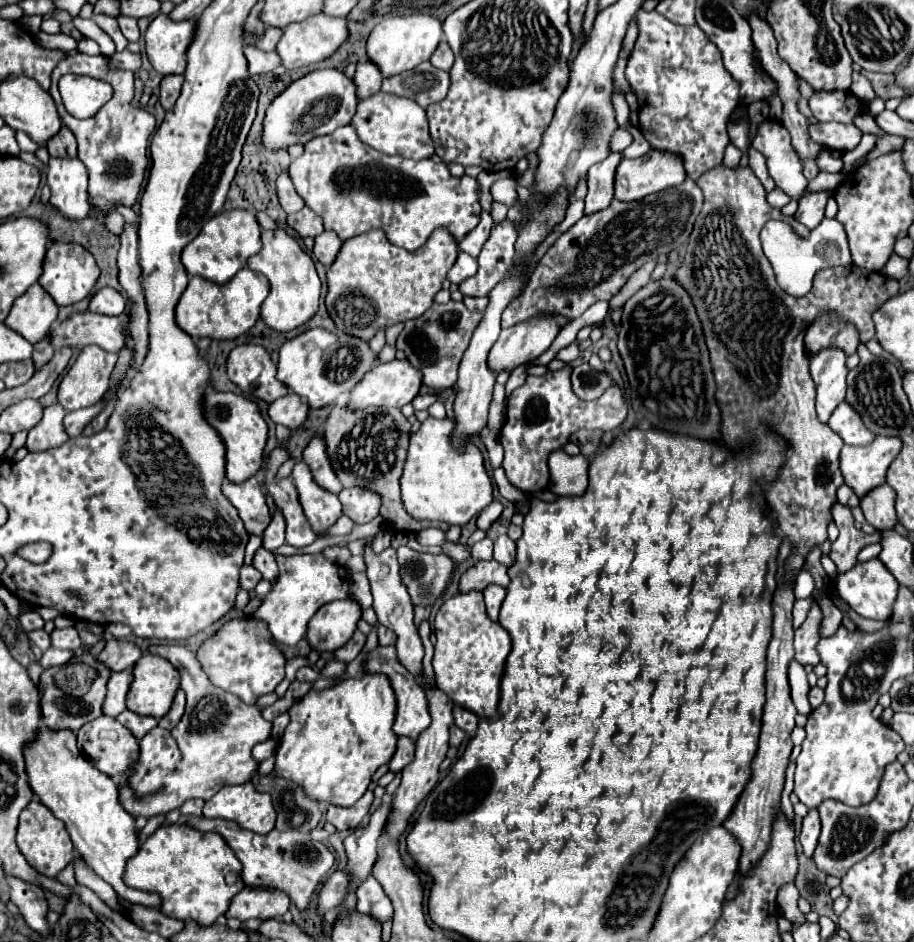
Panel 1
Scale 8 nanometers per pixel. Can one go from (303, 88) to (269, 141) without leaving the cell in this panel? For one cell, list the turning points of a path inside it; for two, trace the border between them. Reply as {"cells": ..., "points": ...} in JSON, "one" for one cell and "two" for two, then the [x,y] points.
{"cells":"one","points":[[281,112]]}

